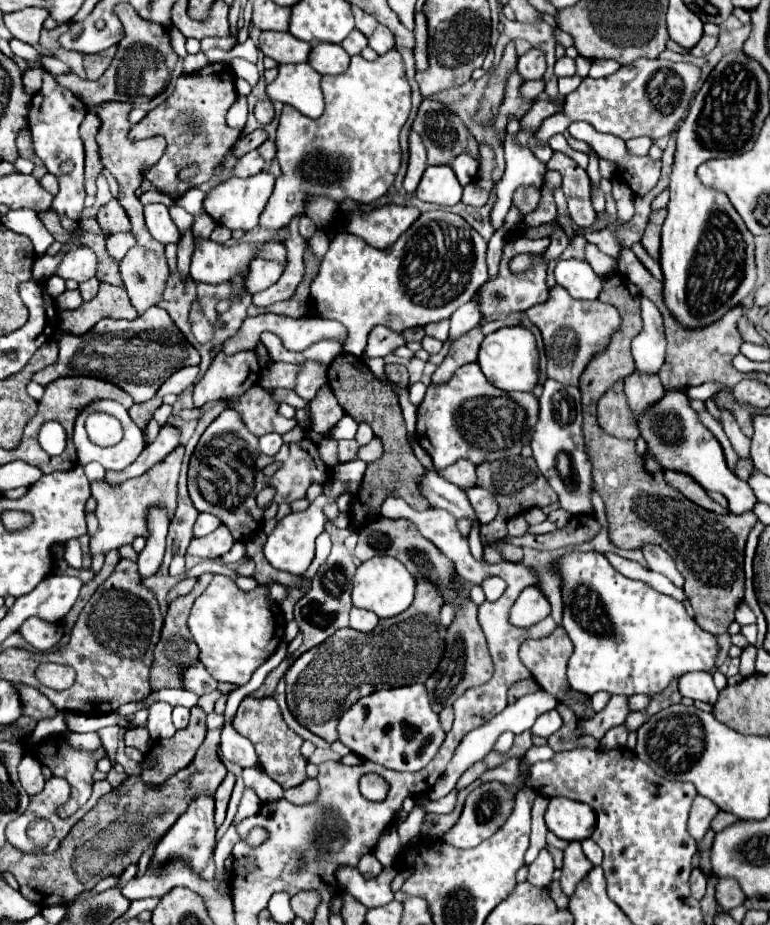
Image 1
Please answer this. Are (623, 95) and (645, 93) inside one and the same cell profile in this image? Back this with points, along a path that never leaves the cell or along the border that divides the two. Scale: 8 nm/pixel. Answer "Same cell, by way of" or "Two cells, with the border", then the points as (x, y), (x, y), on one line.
Same cell, by way of (634, 97)

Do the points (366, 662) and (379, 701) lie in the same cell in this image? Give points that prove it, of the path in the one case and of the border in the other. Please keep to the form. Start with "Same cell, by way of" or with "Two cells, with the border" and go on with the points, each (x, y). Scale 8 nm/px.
Two cells, with the border (342, 715), (350, 706), (353, 706), (353, 703), (358, 702), (360, 698), (365, 698), (378, 690), (415, 684)

